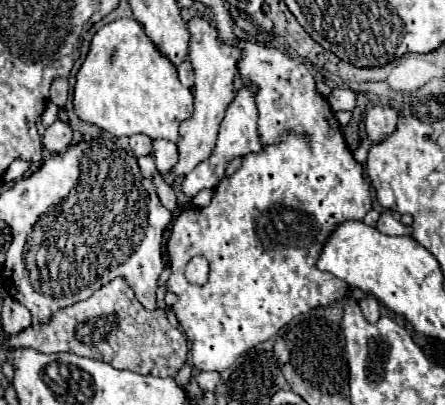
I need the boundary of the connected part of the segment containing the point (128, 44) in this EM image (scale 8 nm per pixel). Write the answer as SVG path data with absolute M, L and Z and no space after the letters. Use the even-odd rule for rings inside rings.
M117 19L95 33L89 55L77 73L73 107L81 121L97 125L113 137L143 133L177 143L179 123L193 115L195 105L191 89L179 81L175 65L157 51L141 23Z

